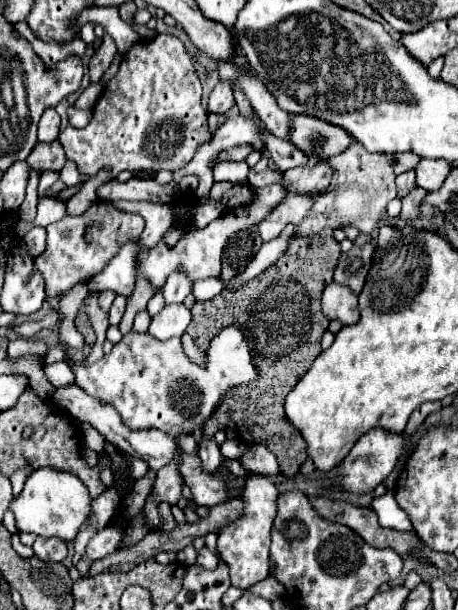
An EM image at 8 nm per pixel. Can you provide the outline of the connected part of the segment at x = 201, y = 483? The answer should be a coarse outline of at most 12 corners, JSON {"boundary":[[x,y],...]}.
{"boundary":[[182,452],[182,476],[198,506],[228,500],[228,466],[220,476],[206,476],[198,456]]}

